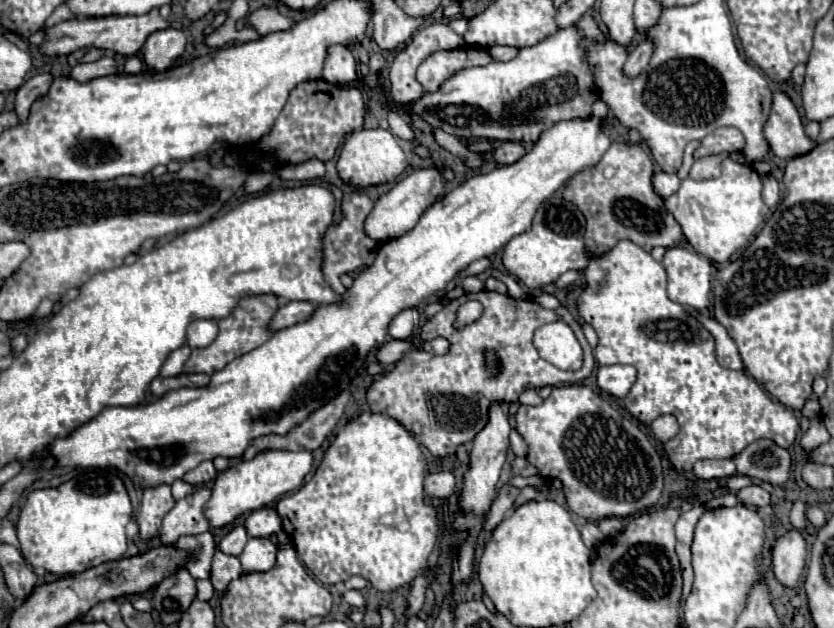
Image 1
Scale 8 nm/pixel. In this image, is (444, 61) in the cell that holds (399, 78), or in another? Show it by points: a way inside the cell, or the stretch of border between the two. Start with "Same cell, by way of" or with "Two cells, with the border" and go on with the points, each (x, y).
Two cells, with the border (425, 91), (424, 87), (417, 81), (417, 71), (420, 64), (436, 52), (457, 50), (465, 45)

